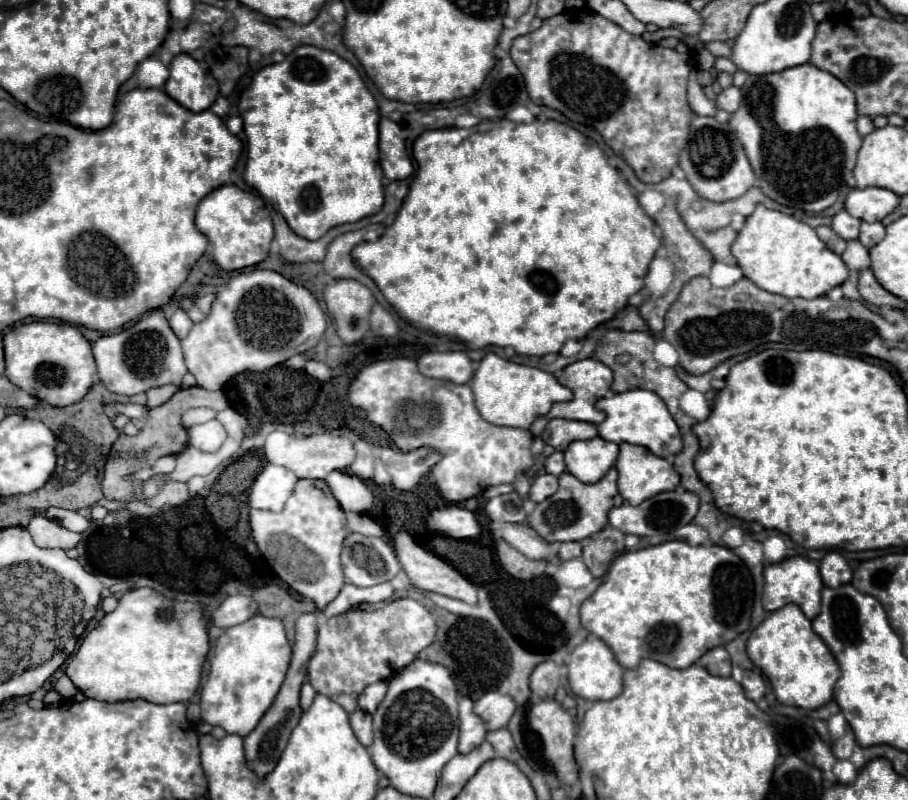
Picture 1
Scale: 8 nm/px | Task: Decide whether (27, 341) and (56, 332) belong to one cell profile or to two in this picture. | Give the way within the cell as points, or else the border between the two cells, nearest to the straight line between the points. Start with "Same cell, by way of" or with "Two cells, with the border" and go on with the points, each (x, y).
Same cell, by way of (46, 337)

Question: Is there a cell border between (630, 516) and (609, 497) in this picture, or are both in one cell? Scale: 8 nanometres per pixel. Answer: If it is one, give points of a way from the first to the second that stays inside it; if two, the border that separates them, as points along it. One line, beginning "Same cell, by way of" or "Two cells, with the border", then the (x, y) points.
Two cells, with the border (609, 526), (609, 512), (614, 507), (623, 505), (625, 502)

